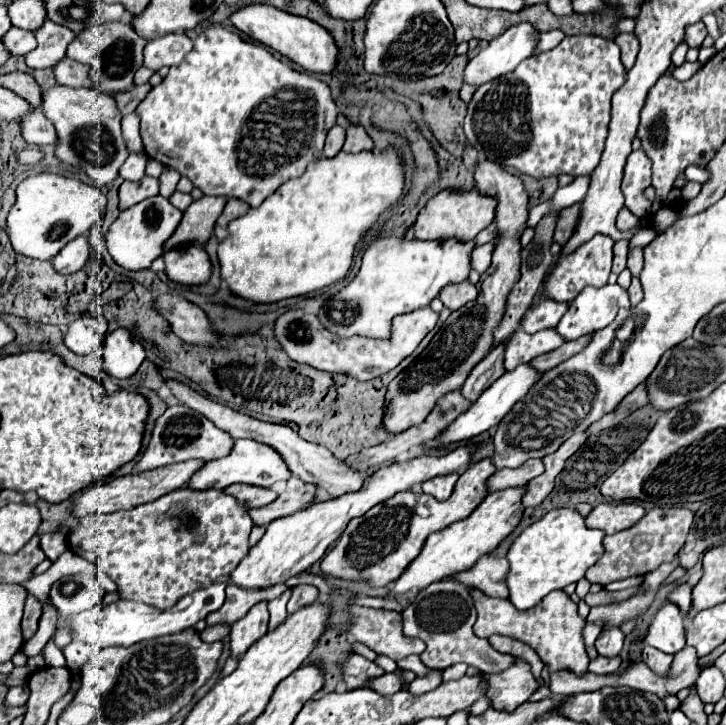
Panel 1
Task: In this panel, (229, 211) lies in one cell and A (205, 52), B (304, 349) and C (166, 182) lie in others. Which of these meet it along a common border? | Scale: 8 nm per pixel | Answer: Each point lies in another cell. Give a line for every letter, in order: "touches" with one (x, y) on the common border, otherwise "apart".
A: touches (241, 200)
B: apart
C: apart

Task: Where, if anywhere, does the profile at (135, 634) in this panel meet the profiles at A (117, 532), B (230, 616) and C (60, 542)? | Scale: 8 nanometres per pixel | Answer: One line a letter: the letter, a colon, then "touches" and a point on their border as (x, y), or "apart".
A: touches (177, 601)
B: touches (222, 604)
C: apart

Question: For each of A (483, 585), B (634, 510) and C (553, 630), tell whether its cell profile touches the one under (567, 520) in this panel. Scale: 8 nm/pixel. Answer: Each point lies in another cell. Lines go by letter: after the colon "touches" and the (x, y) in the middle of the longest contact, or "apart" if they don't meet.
A: touches (505, 577)
B: touches (593, 528)
C: touches (536, 604)

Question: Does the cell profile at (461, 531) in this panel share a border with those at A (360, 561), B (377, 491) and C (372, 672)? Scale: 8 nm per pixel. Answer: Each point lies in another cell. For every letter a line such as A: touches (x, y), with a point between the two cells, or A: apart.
A: touches (439, 531)
B: apart
C: apart

